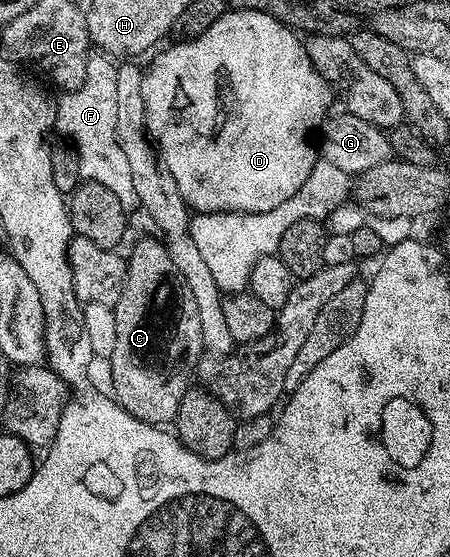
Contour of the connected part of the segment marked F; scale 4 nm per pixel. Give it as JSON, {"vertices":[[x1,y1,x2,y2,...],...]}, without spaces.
{"vertices":[[94,53,86,60,86,76,82,78,82,84,79,87,67,90,66,95,56,103,56,114,54,125,57,134,67,135,74,144,73,150,78,157,78,168,82,174,82,179,87,183,104,185,104,189,120,201,120,205,128,213,134,213,139,210,139,203,136,197,135,186,132,185,131,170,128,169,127,158,124,153,120,153,120,148,116,145,116,77,118,68,105,54]]}

